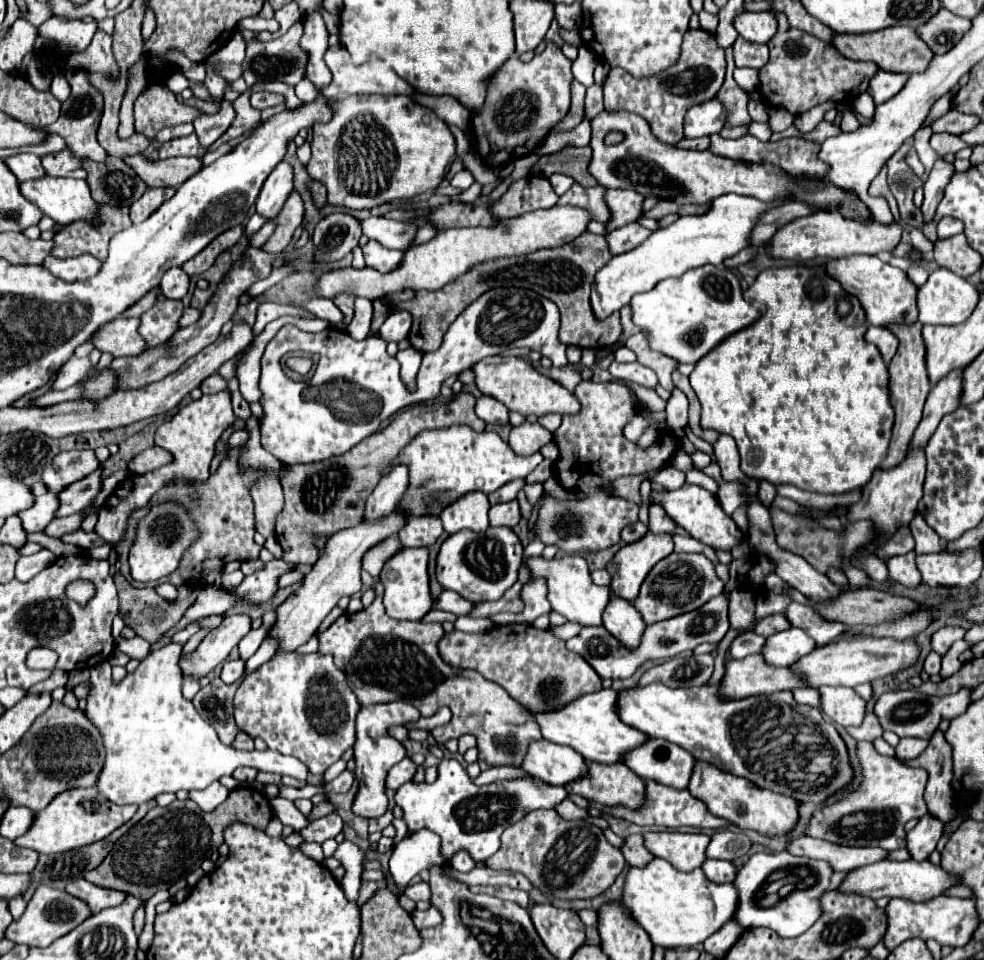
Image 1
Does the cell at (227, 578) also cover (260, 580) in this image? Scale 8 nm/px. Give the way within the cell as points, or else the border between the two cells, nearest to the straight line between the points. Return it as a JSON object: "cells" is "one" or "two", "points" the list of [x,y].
{"cells":"two","points":[[231,592],[232,589],[237,587],[237,585],[239,585],[239,583],[243,581],[246,574]]}

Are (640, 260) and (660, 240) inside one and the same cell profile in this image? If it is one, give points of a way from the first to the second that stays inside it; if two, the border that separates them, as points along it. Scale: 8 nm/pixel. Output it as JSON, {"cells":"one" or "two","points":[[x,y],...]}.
{"cells":"one","points":[[650,252]]}

